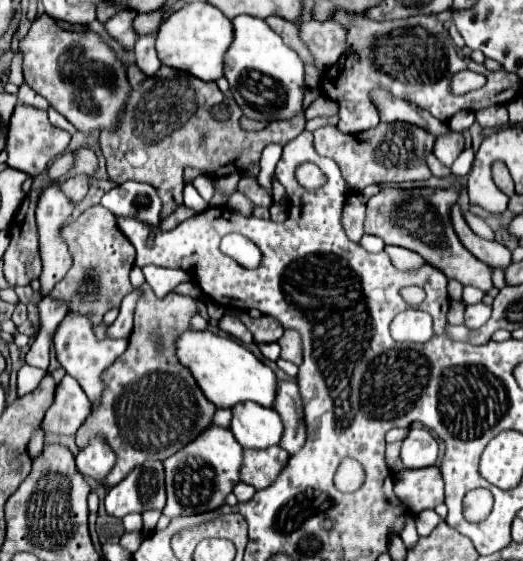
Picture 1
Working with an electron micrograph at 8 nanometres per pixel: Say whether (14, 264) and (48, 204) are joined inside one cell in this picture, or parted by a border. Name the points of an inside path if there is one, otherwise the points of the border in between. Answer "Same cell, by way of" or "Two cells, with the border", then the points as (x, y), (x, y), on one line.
Two cells, with the border (39, 279), (42, 272), (42, 262), (39, 252), (36, 209), (42, 191), (52, 185)

